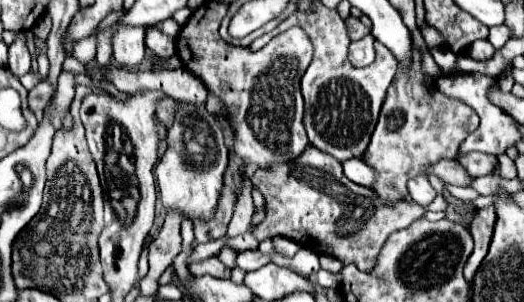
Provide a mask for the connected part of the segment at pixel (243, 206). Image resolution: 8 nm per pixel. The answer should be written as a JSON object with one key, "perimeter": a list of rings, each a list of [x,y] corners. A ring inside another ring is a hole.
{"perimeter":[[[247,184],[238,197],[231,222],[228,226],[226,234],[228,237],[235,237],[245,232],[252,233],[254,230],[252,220],[255,208],[253,208],[253,198],[251,198],[249,190],[251,190],[251,184]]]}

